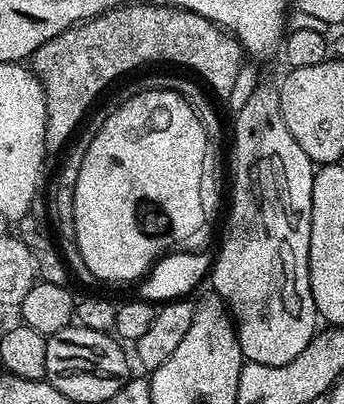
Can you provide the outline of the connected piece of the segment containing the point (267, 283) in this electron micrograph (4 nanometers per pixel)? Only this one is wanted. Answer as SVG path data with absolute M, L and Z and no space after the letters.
M258 83L235 115L233 209L225 241L211 264L211 288L225 299L236 321L242 357L255 364L283 366L303 354L319 328L308 274L315 165L283 122L276 83Z

